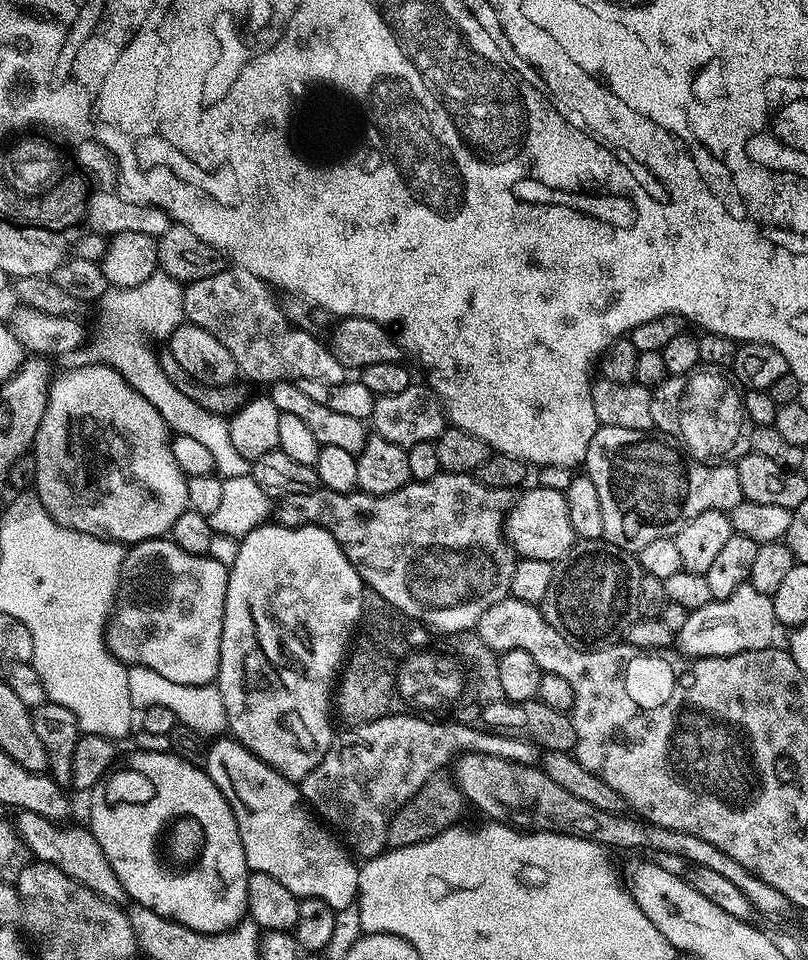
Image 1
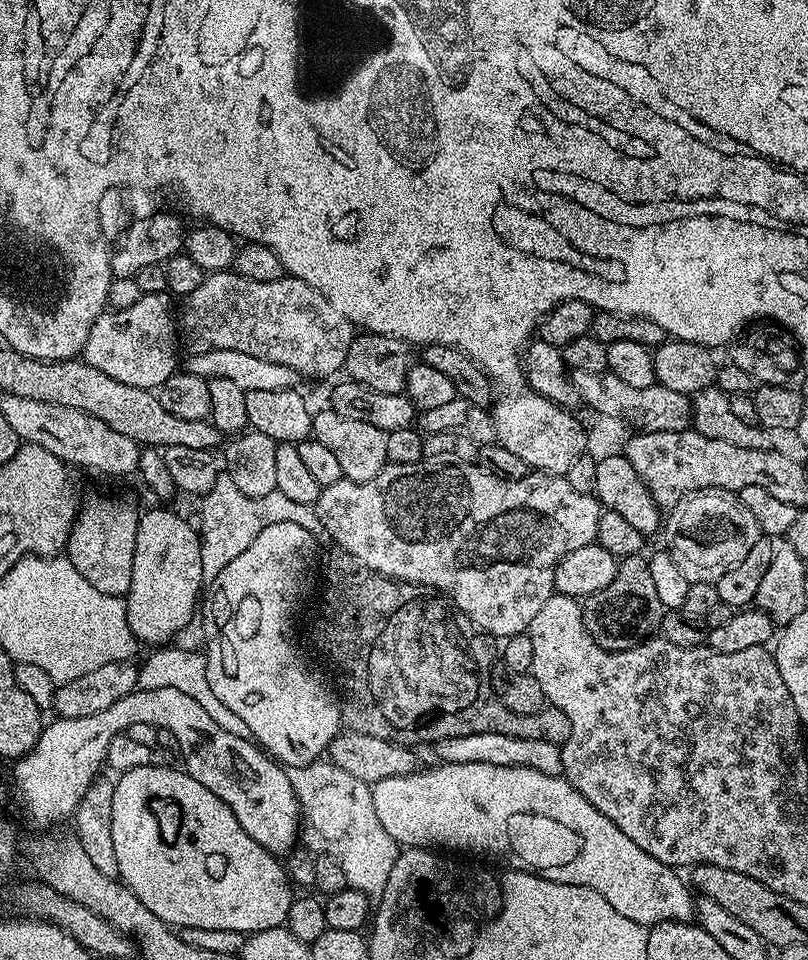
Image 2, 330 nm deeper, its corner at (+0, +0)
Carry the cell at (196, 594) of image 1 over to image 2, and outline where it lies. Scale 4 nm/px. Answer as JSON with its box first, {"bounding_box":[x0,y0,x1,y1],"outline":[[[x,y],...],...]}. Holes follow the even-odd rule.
{"bounding_box":[126,506,206,646],"outline":[[[168,506],[156,507],[160,508],[152,508],[148,513],[145,511],[138,522],[138,542],[134,546],[134,574],[130,574],[130,590],[126,597],[126,618],[128,619],[130,630],[136,635],[137,641],[144,643],[145,640],[146,643],[152,644],[148,646],[164,646],[169,642],[175,641],[178,632],[182,631],[183,627],[191,622],[192,618],[197,615],[198,605],[202,600],[202,589],[206,584],[202,570],[202,550],[200,549],[201,533],[197,531],[195,527],[192,529],[178,513],[171,512]]]}

